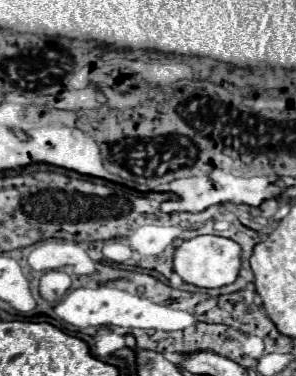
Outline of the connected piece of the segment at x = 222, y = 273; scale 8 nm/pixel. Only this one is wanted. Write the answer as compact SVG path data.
M195 236L183 240L173 254L173 270L183 282L201 288L219 288L235 282L241 268L241 248L237 242L223 236Z

